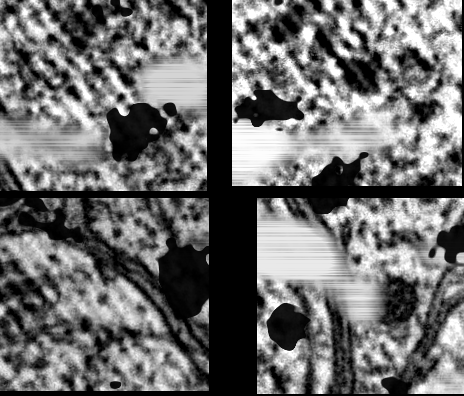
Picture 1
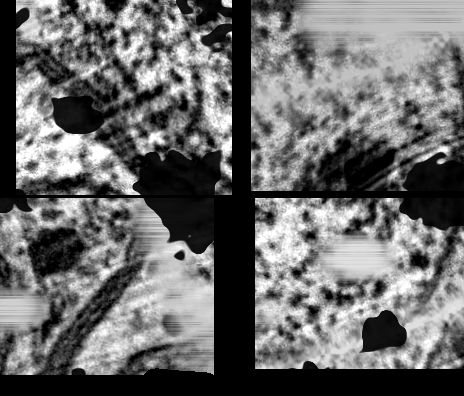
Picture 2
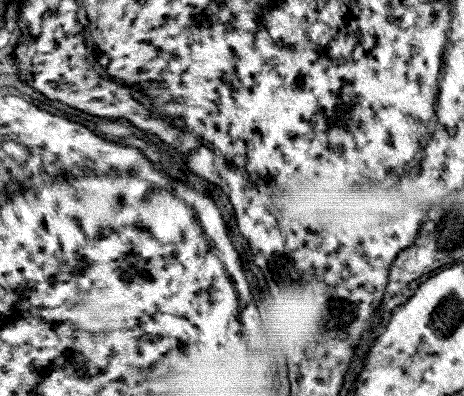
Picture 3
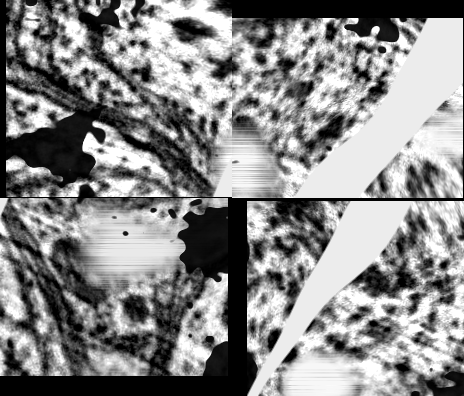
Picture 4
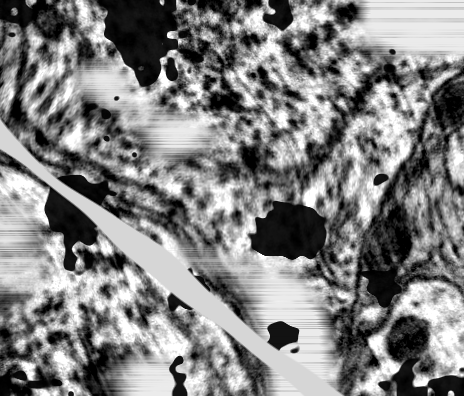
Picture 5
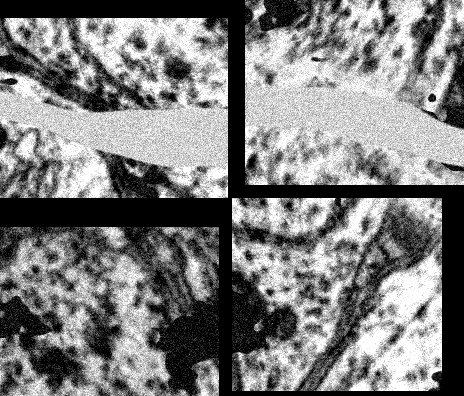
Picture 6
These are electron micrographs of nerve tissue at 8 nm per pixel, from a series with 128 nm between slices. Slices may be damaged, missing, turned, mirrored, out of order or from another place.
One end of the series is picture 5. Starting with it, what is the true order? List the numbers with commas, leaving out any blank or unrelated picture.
5, 1, 3, 4, 6, 2

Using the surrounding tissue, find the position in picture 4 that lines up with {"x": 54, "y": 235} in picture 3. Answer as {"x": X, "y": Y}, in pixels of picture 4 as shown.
{"x": 313, "y": 40}

